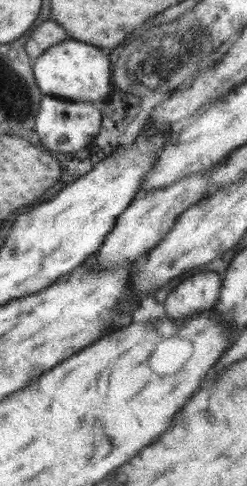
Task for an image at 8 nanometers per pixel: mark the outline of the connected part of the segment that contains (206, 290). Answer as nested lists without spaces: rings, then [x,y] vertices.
[[[201,272],[183,280],[164,302],[167,320],[179,322],[187,316],[209,311],[218,302],[221,291],[219,274]]]

